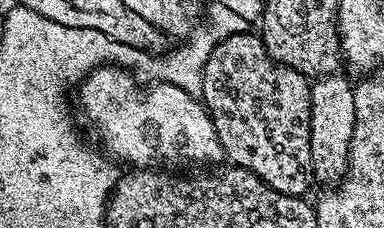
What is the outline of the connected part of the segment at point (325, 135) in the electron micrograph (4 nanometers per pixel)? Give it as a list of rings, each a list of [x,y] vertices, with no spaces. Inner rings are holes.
[[[344,75],[323,76],[312,81],[311,94],[311,162],[316,183],[333,186],[349,169],[351,138],[355,130],[354,85],[344,80]]]

